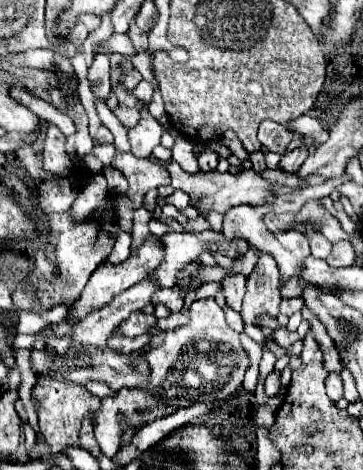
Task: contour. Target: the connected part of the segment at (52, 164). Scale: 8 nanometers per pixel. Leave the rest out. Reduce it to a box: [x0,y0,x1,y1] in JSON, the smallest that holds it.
[43,122,71,176]

